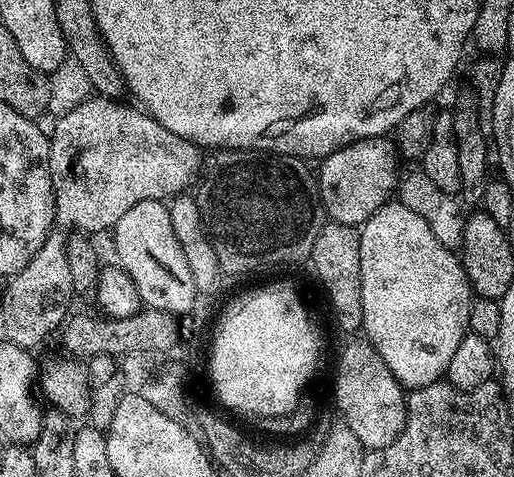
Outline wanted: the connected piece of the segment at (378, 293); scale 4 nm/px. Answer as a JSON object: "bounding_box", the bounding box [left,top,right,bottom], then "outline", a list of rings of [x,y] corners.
{"bounding_box":[359,203,474,391],"outline":[[[389,203],[383,205],[368,221],[359,226],[360,231],[360,274],[362,275],[362,315],[364,323],[362,326],[363,336],[368,344],[372,345],[382,355],[386,367],[398,379],[398,383],[404,386],[405,390],[411,391],[421,389],[427,385],[432,385],[435,381],[441,380],[447,374],[450,367],[450,358],[454,356],[454,350],[458,343],[462,343],[465,333],[468,332],[468,320],[470,319],[470,307],[474,300],[472,285],[468,281],[468,276],[460,263],[459,256],[453,250],[448,249],[438,239],[434,239],[434,231],[426,227],[426,219],[421,219],[419,215],[414,215],[410,207],[399,203]]]}

